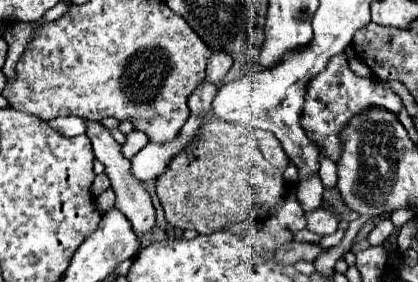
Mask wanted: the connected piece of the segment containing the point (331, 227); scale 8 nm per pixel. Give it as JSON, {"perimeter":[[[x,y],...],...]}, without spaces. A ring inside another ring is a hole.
{"perimeter":[[[316,208],[316,210],[306,212],[306,228],[314,234],[328,236],[338,230],[338,218],[324,208]]]}

